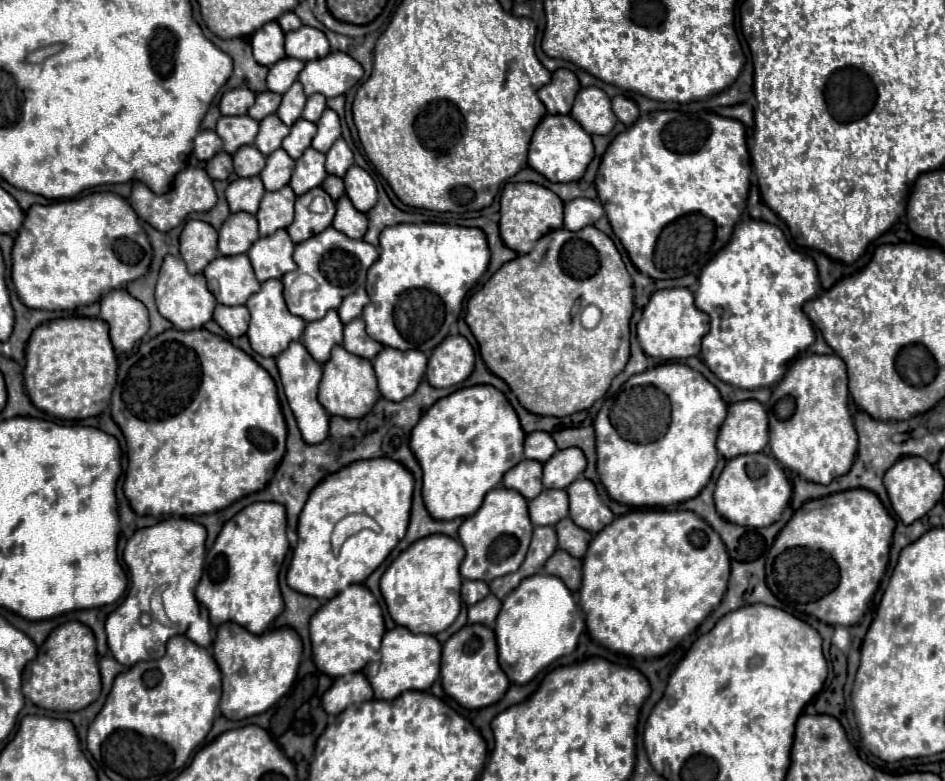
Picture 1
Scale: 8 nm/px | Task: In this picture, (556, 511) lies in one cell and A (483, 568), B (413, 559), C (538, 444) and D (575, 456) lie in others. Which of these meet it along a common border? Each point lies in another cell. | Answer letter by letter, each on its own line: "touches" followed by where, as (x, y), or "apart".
A: touches (528, 514)
B: apart
C: apart
D: touches (554, 488)

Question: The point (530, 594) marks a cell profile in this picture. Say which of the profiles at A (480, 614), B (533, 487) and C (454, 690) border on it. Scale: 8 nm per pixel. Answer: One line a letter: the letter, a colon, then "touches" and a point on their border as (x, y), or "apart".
A: touches (498, 613)
B: apart
C: touches (498, 657)

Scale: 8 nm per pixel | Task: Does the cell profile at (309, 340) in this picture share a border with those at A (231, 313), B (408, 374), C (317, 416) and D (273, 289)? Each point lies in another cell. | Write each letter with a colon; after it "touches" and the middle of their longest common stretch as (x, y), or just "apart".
A: apart
B: apart
C: touches (309, 353)
D: touches (303, 330)

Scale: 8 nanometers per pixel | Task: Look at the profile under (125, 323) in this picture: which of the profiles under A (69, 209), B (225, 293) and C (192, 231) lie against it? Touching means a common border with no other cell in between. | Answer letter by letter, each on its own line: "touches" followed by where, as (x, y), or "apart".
A: touches (111, 290)
B: apart
C: apart

